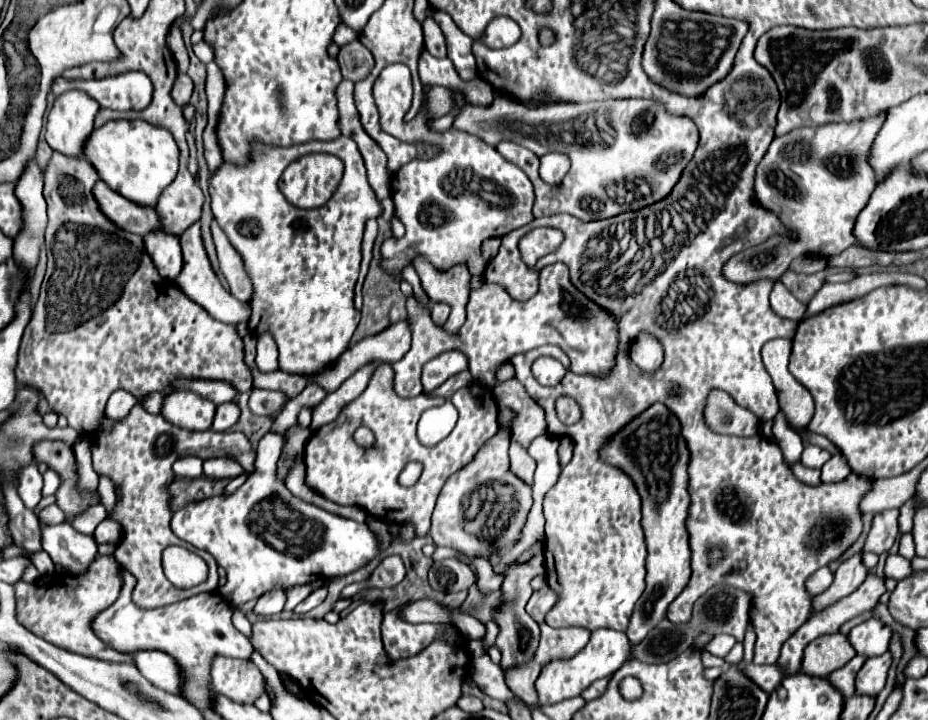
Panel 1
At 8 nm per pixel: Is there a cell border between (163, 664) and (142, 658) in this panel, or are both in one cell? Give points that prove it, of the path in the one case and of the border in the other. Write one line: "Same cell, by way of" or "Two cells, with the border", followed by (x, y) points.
Same cell, by way of (153, 664)

